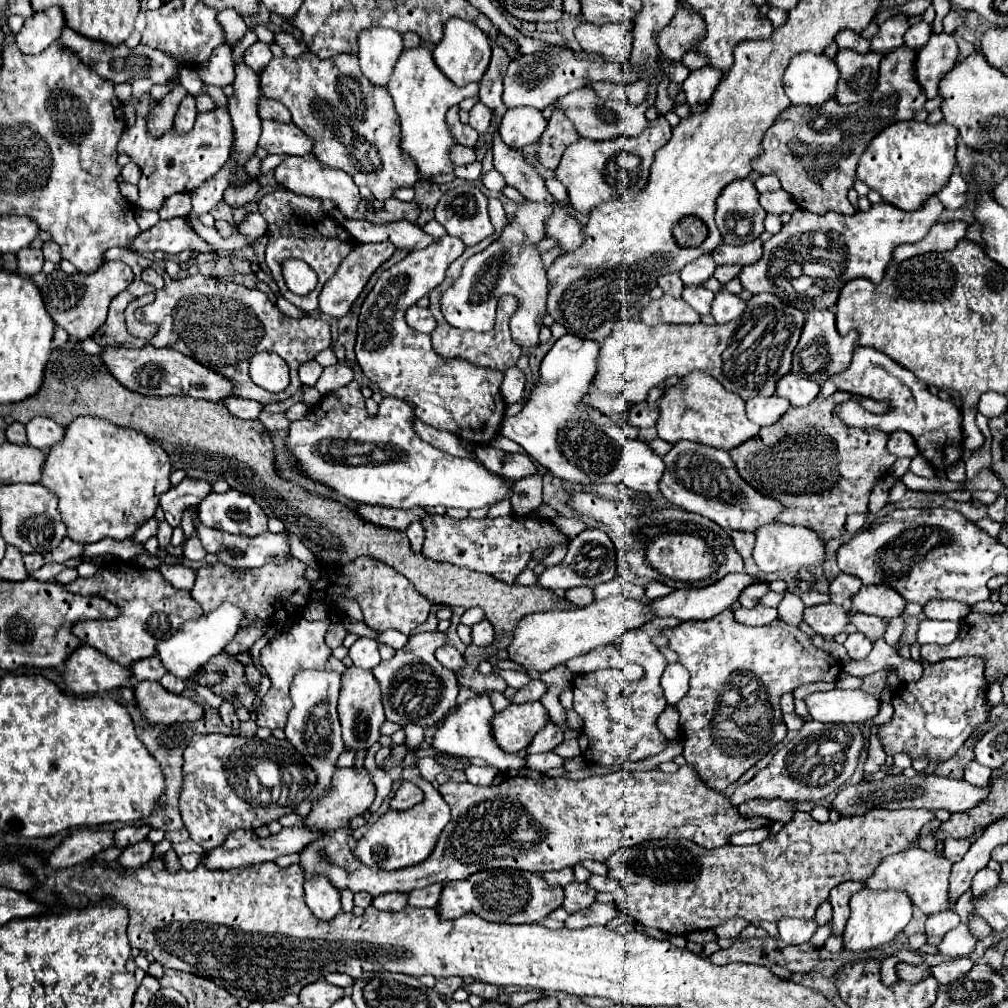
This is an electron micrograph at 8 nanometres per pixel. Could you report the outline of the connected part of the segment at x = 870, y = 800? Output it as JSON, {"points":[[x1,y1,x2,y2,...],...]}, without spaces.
{"points":[[889,775,881,781,867,781,867,783,857,783,857,785,845,785,835,799,829,803,829,811,837,811,841,817,847,815,865,815,867,811,875,809,875,807,887,807,887,809,947,809,949,813,957,813,957,811,967,811,971,807,975,807,977,803,981,803,987,793,989,793,989,785,987,787,975,787,967,781,957,781,957,779,949,779,949,777,937,777,937,775,919,775,919,777,905,777,905,775]]}

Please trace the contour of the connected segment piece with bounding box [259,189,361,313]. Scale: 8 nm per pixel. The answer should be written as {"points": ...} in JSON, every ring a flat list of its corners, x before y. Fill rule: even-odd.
{"points":[[287,189,267,193,259,201,259,213,267,221,267,237,269,237,269,243,265,249,265,263,273,275,273,279,277,281,281,295,289,303,293,303,295,307,299,307,307,313,319,311,319,291,323,289,325,281,329,281,335,275,341,261,361,243,353,241,351,235,347,235,347,231,343,231,343,227,337,225,335,219,323,211,321,199,307,199,305,195,295,195,293,191,287,191],[285,259,303,259,305,263,309,263,319,277,317,289,311,291,309,295,303,295,303,297,293,295,287,289,283,275,281,275,281,263]]}

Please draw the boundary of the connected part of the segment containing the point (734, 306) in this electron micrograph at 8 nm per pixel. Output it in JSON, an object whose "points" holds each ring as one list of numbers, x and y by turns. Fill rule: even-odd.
{"points":[[719,291,713,299,711,315,717,323,729,323,737,319,745,311,745,301,739,295,733,295,729,291]]}

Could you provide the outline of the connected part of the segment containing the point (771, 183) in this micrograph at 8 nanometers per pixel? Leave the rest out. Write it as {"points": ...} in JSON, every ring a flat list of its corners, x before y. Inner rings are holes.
{"points":[[761,175,755,181,755,185,759,187,759,191,777,191,777,189,781,189,781,183,775,175]]}

